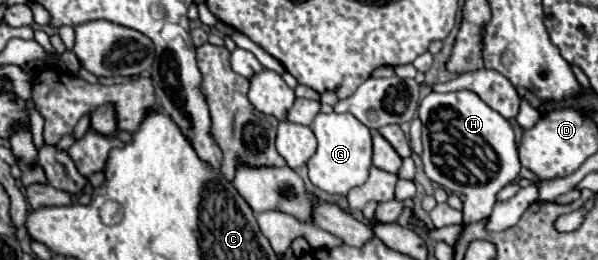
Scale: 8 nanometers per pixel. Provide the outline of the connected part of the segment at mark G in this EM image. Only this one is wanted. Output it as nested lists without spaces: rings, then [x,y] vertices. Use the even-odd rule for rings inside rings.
[[[319,113],[313,123],[311,123],[311,131],[317,137],[317,151],[311,157],[311,161],[307,163],[309,167],[309,179],[315,187],[319,187],[325,193],[333,193],[333,195],[347,195],[353,187],[359,187],[367,181],[367,173],[371,163],[371,155],[373,155],[373,145],[371,145],[371,133],[369,129],[355,119],[351,113]]]

